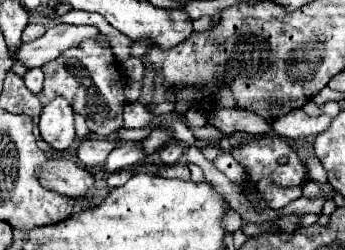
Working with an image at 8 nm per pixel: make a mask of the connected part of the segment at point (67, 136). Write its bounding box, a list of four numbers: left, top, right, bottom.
[39,96,75,150]

